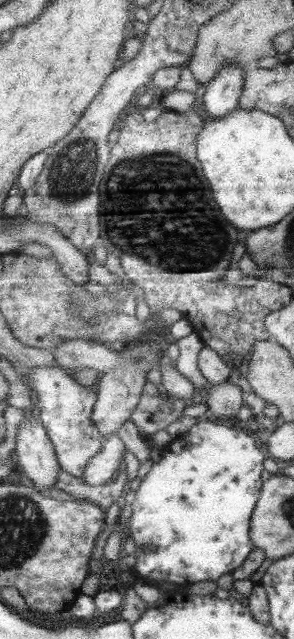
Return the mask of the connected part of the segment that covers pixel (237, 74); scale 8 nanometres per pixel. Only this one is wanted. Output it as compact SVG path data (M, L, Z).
M230 63L205 86L203 105L205 105L205 111L210 113L213 119L225 117L239 108L245 73L246 70L241 66Z

